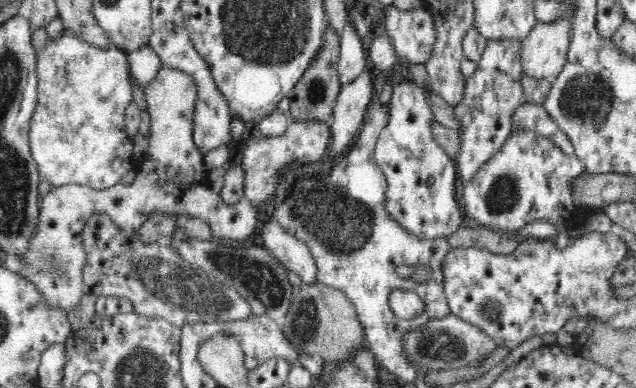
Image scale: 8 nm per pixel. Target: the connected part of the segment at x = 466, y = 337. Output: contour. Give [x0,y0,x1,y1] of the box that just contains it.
[402,313,496,371]

